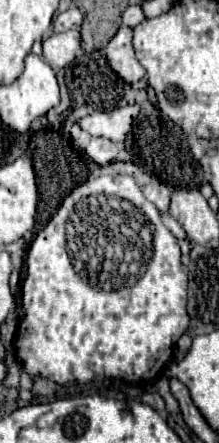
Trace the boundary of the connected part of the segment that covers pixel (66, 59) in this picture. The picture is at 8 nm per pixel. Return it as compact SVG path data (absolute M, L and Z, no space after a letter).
M76 29L54 33L44 41L44 61L54 71L64 69L74 61L78 49L80 49L80 33Z

